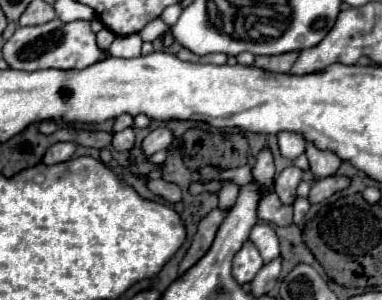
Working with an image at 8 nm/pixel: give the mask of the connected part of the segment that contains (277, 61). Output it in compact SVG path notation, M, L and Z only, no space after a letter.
M283 53L283 55L273 55L273 57L255 57L255 67L269 71L269 73L287 73L291 65L295 63L299 53Z

